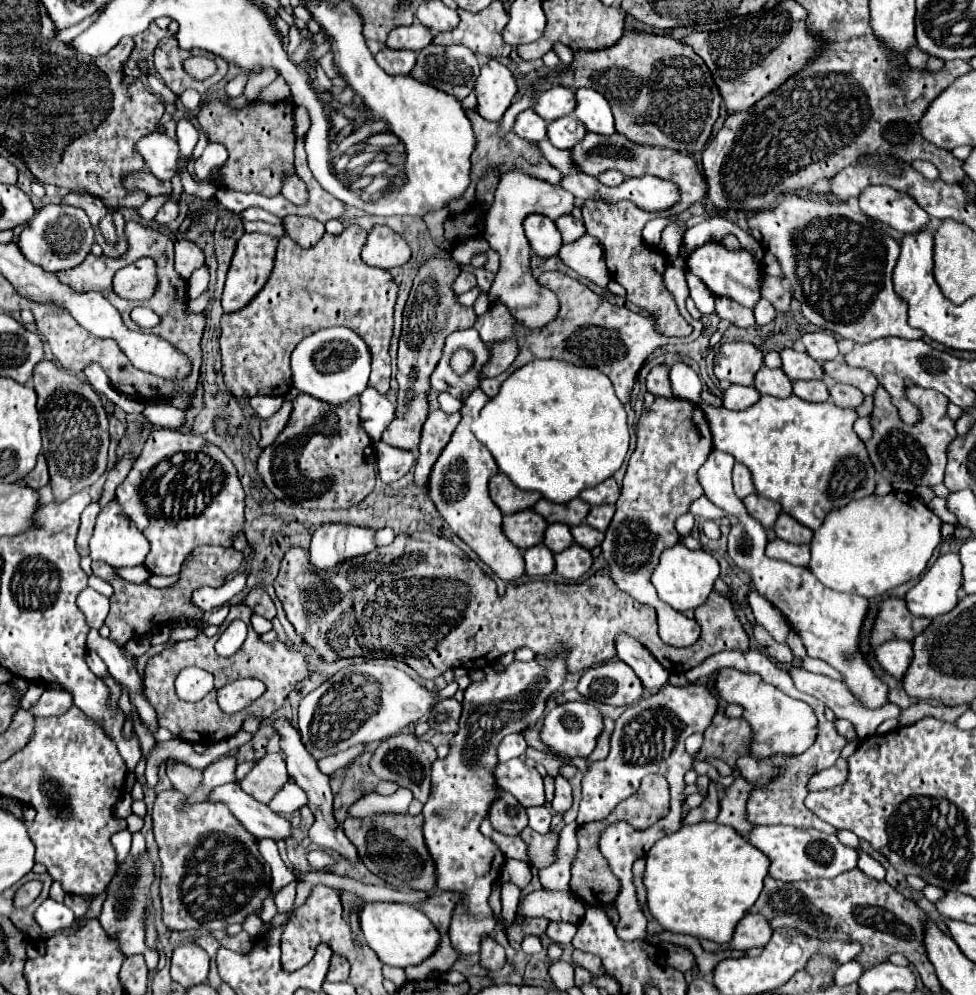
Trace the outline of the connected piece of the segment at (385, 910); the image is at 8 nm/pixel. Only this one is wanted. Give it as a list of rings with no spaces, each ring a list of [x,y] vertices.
[[[365,903],[359,913],[359,925],[365,943],[377,953],[379,961],[389,967],[419,965],[433,955],[441,943],[441,935],[425,913],[407,903]]]

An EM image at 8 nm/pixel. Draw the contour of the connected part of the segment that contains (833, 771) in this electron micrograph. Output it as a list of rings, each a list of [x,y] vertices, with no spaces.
[[[837,759],[833,767],[815,773],[809,783],[807,789],[809,791],[823,791],[823,789],[833,789],[837,785],[841,785],[847,779],[847,761],[845,759]]]

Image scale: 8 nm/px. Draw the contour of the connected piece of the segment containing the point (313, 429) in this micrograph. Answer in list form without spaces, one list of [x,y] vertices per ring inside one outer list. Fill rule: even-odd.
[[[301,393],[293,401],[293,413],[281,435],[263,449],[257,461],[257,471],[265,485],[275,493],[275,497],[287,505],[309,509],[345,509],[361,503],[375,487],[375,455],[369,435],[361,431],[359,397],[349,399],[341,407],[333,407]]]

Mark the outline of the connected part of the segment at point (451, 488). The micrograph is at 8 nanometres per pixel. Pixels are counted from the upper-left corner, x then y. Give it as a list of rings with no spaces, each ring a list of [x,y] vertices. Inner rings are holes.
[[[479,387],[463,401],[461,407],[463,419],[459,421],[451,441],[445,445],[437,463],[433,465],[427,489],[429,489],[429,499],[435,503],[437,511],[441,511],[441,517],[449,523],[453,533],[461,537],[479,555],[479,559],[493,569],[493,573],[499,579],[513,581],[525,573],[523,553],[505,537],[501,527],[503,515],[501,511],[497,511],[497,505],[491,501],[487,491],[487,483],[499,471],[499,467],[493,455],[489,453],[489,449],[469,429],[485,403],[487,403],[487,395]]]

